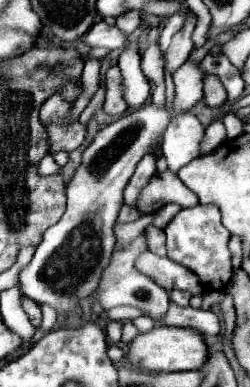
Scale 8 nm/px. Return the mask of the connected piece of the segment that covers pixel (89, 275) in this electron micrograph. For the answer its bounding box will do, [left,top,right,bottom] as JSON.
[18,60,206,314]

